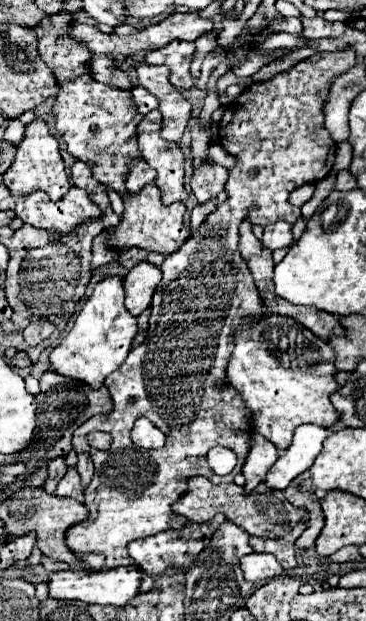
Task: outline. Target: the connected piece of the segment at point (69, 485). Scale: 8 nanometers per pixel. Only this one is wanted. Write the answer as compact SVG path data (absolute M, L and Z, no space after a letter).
M69 469L69 471L65 473L65 477L59 481L55 493L63 495L63 497L75 497L75 499L81 499L83 489L81 489L81 477L79 477L77 469Z

